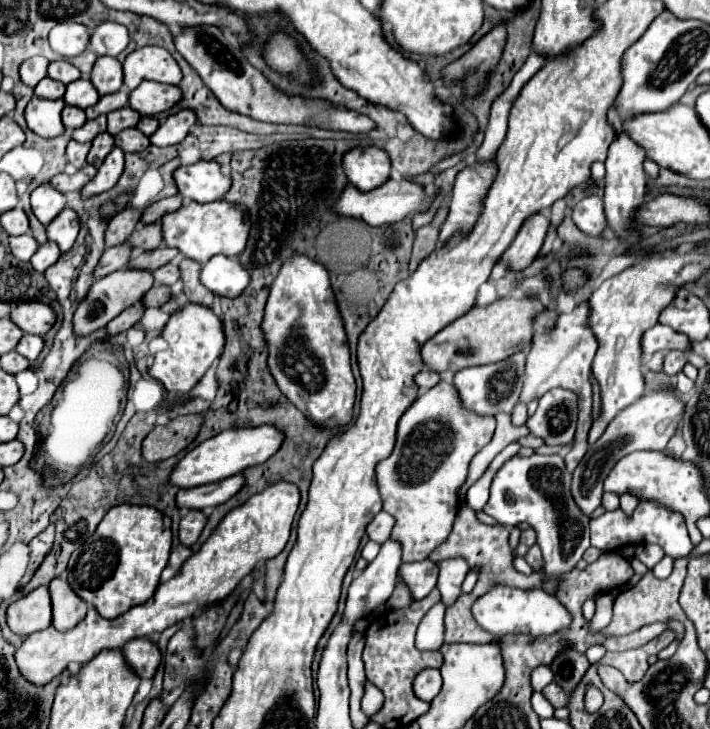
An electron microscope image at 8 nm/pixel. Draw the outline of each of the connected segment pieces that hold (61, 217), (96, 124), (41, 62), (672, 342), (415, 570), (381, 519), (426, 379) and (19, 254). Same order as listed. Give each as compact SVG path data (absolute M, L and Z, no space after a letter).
M64 207L48 225L46 225L46 233L48 233L48 239L58 243L60 251L68 251L78 235L78 229L80 229L80 223L78 223L78 215L70 209L70 207Z
M98 115L96 119L88 119L88 123L84 123L82 127L74 129L72 131L72 137L78 141L78 143L88 143L92 141L98 133L104 133L106 131L106 115Z
M30 57L20 65L20 79L28 87L36 87L42 77L46 77L48 59L46 57Z
M656 325L652 329L648 329L642 337L642 353L644 355L652 355L656 352L666 353L670 349L678 349L678 351L686 351L688 347L688 339L684 335L678 335L676 331L672 331L666 325Z
M424 559L418 563L404 563L400 567L400 575L408 583L414 599L426 597L438 583L438 563Z
M380 511L380 513L370 521L366 533L368 533L368 537L370 537L372 541L376 541L378 545L382 545L382 543L388 541L392 527L394 527L394 517L388 515L386 511Z
M420 371L420 373L414 377L414 383L418 385L418 391L428 391L428 389L432 389L438 381L440 381L440 375L434 375L432 371Z
M30 233L10 237L10 251L18 261L30 261L30 257L36 253L36 249L38 249L38 243Z

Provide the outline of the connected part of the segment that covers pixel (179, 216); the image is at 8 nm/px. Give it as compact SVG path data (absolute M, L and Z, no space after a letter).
M188 201L180 209L166 213L162 217L162 237L168 247L178 249L182 255L206 263L212 255L226 255L236 257L242 253L242 247L246 247L246 231L250 225L244 219L244 213L236 209L228 201L212 201L212 203L196 203Z

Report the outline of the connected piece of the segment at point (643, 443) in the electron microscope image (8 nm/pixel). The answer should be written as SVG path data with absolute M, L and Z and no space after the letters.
M656 391L642 397L638 403L622 409L606 427L604 435L588 449L578 467L574 469L572 479L572 497L584 515L592 515L602 503L602 483L612 471L612 467L632 451L662 451L666 443L676 435L680 419L684 413L684 403L674 391Z

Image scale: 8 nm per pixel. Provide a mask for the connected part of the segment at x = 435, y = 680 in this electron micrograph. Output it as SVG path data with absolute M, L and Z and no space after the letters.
M424 669L414 679L414 693L423 701L430 702L442 687L442 677L438 669Z

